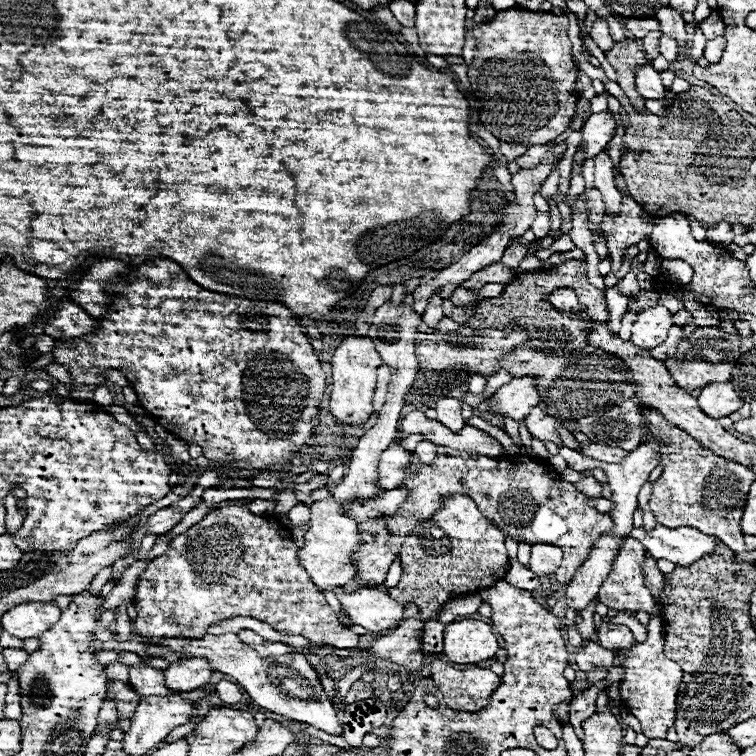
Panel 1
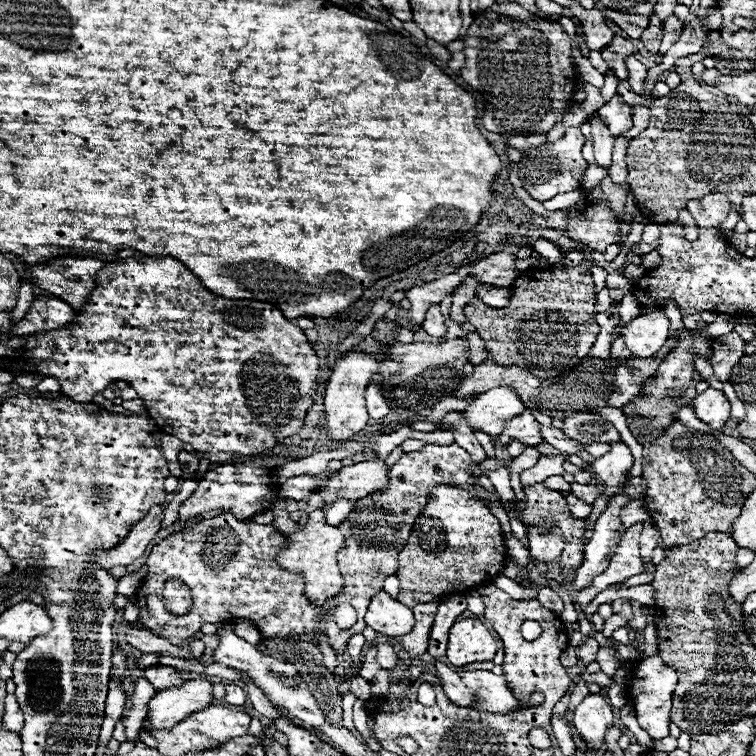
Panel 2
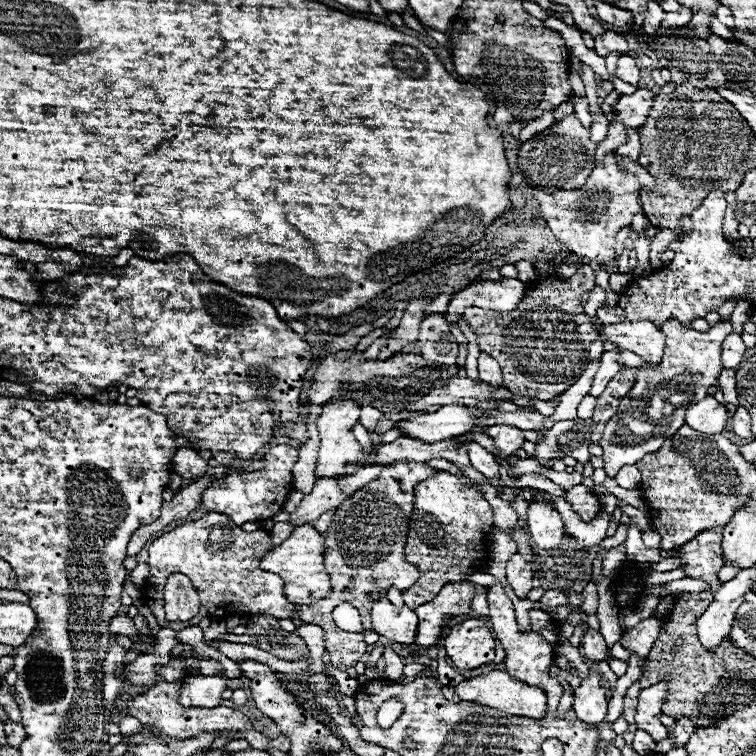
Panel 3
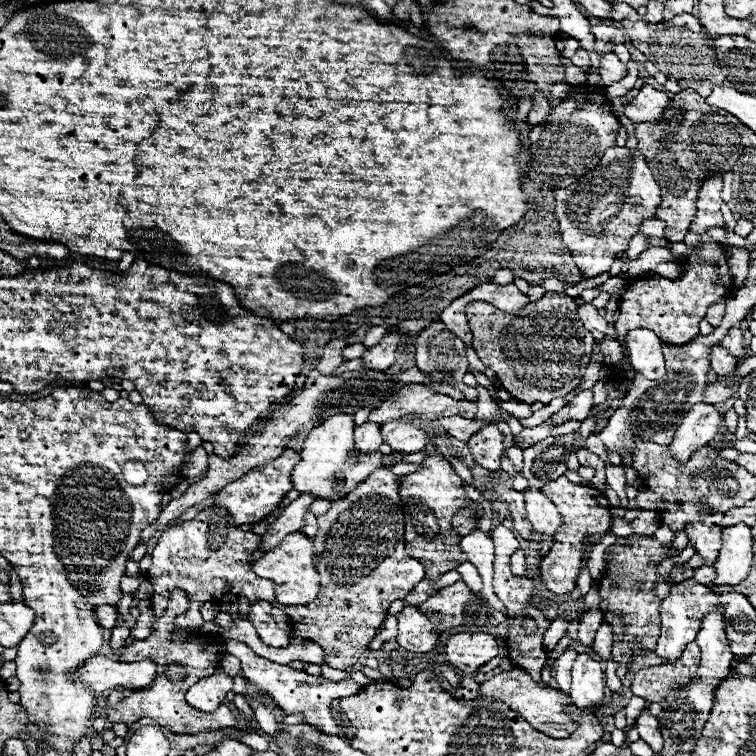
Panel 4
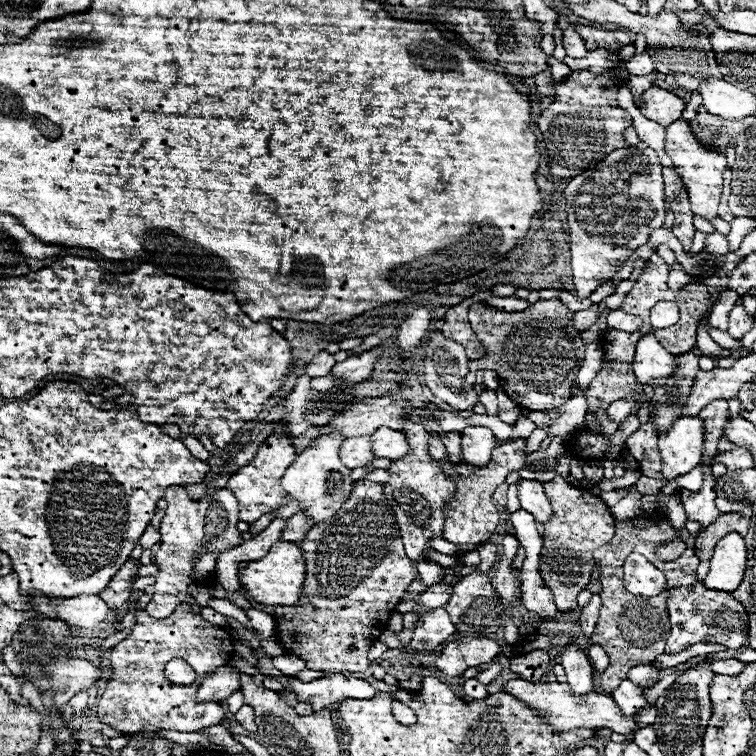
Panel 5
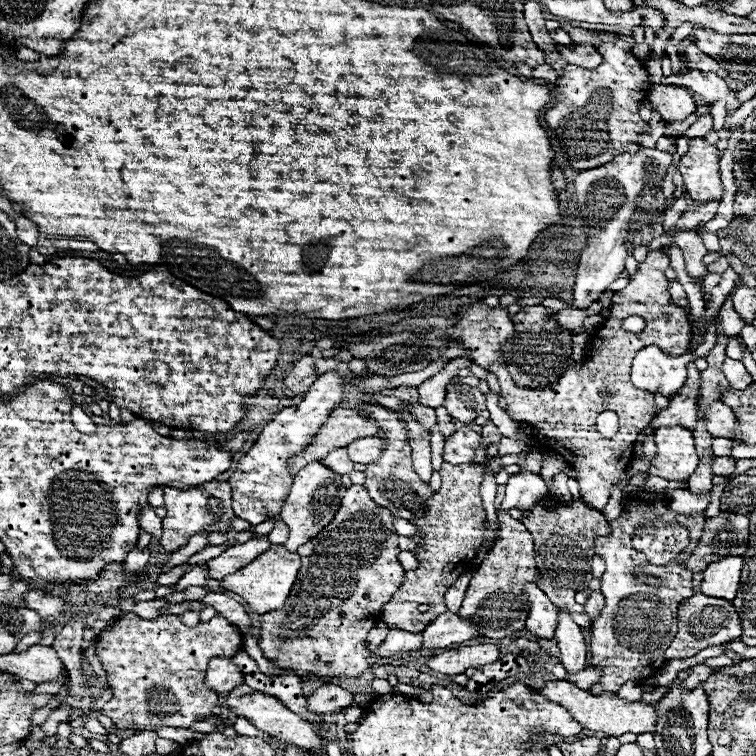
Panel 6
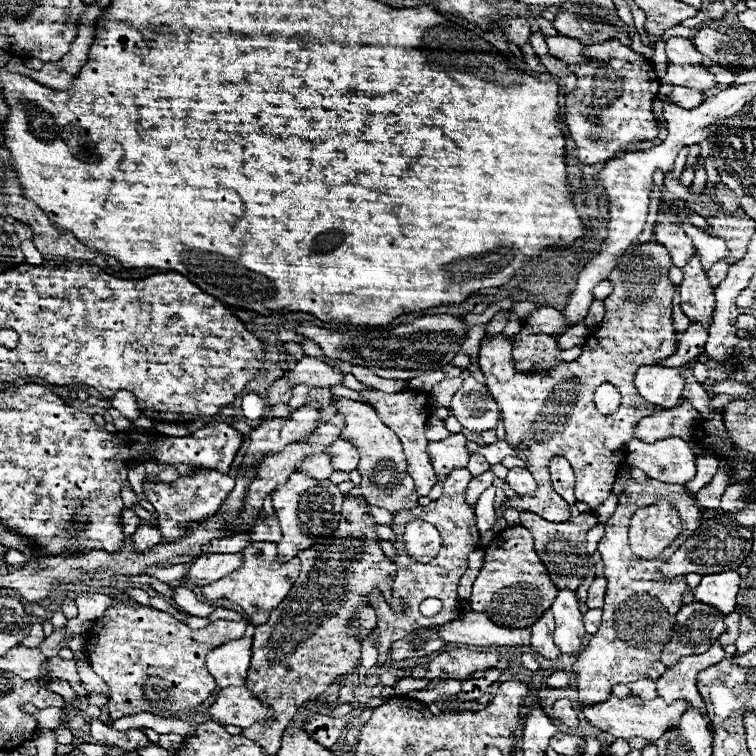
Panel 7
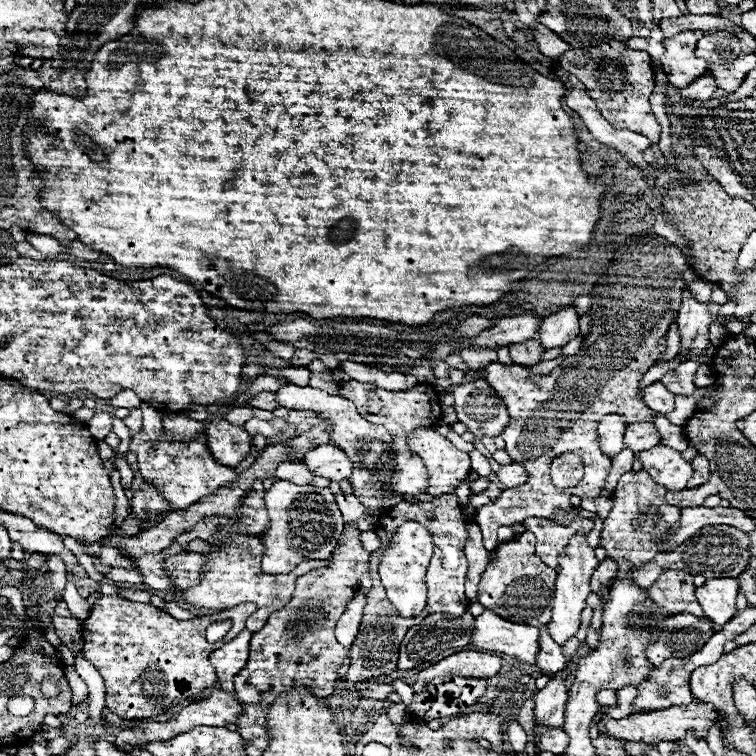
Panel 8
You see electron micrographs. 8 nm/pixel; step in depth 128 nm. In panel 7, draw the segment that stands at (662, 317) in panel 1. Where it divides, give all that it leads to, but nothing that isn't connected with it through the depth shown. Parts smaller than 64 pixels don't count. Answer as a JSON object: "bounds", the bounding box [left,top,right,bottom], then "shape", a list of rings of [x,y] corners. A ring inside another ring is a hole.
{"bounds":[522,306,684,408],"shape":[[[540,306],[526,318],[522,318],[522,324],[530,324],[532,332],[544,332],[544,334],[556,334],[566,330],[568,320],[562,316],[560,310],[550,306]],[[644,364],[636,370],[634,384],[640,396],[644,396],[644,400],[660,404],[662,408],[672,408],[682,398],[684,378],[680,374],[680,368]]]}

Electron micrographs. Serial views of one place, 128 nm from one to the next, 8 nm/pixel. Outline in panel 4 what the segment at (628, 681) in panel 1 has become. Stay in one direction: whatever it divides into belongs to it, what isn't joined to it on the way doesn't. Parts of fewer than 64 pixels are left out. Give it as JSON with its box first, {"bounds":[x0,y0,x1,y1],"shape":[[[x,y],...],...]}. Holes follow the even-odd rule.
{"bounds":[636,708,662,754],"shape":[[[644,708],[640,712],[640,716],[636,718],[636,730],[640,732],[640,738],[652,746],[652,750],[656,754],[660,754],[662,750],[662,734],[660,734],[660,724],[658,720],[648,712],[648,708]]]}

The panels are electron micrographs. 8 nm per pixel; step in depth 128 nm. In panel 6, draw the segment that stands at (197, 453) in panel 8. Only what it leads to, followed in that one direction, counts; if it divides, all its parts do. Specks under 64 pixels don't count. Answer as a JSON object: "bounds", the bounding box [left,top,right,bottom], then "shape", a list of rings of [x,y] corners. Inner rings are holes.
{"bounds":[160,482,236,554],"shape":[[[208,482],[208,484],[200,484],[192,490],[178,490],[168,488],[164,490],[164,500],[166,500],[166,516],[162,520],[162,540],[160,546],[164,548],[164,552],[172,554],[178,548],[186,546],[188,540],[200,532],[212,530],[212,532],[222,532],[228,530],[232,526],[232,518],[236,518],[234,510],[232,510],[232,490],[226,482]]]}

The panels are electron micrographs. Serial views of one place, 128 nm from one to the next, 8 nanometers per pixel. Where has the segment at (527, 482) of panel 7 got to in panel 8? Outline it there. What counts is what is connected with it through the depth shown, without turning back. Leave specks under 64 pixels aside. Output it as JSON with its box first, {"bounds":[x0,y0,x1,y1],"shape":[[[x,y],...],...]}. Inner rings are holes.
{"bounds":[496,464,528,488],"shape":[[[506,464],[500,466],[500,470],[496,472],[498,480],[506,486],[506,488],[516,488],[520,484],[524,484],[528,480],[528,472],[524,470],[524,466],[520,464]]]}

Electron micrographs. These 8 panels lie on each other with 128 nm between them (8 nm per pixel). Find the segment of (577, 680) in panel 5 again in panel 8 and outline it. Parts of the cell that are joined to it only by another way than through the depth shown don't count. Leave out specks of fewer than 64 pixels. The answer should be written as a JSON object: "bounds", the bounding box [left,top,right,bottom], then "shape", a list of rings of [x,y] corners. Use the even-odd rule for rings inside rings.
{"bounds":[548,534,598,644],"shape":[[[584,534],[574,536],[570,540],[570,544],[566,546],[564,554],[560,556],[560,572],[558,572],[554,600],[552,600],[554,602],[552,620],[548,622],[548,630],[550,630],[550,636],[554,638],[554,642],[566,644],[566,640],[576,636],[578,626],[580,626],[580,614],[586,608],[586,598],[590,594],[590,576],[594,574],[596,566],[598,566],[598,560],[594,556],[594,550],[586,544],[586,536]]]}

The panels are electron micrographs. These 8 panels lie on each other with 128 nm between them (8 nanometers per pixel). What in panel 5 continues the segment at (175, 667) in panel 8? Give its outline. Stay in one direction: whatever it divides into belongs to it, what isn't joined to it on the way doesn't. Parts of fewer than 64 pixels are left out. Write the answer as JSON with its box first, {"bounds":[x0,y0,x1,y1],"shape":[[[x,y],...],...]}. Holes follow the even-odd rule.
{"bounds":[96,604,232,736],"shape":[[[189,604],[176,606],[176,610],[164,620],[156,620],[144,610],[138,610],[132,634],[116,644],[108,658],[112,676],[102,698],[98,700],[96,716],[104,724],[128,736],[156,730],[196,732],[220,724],[224,720],[224,708],[220,704],[196,704],[192,700],[200,682],[176,686],[166,680],[164,666],[172,658],[186,660],[194,672],[204,678],[216,668],[228,664],[232,658],[232,636],[223,627],[204,619],[201,614],[194,615]]]}

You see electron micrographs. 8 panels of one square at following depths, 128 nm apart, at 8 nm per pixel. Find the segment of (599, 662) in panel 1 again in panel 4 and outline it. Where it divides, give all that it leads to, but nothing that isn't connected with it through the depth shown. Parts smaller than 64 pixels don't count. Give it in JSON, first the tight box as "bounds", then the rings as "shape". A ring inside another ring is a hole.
{"bounds":[578,610,602,648],"shape":[[[590,610],[590,612],[586,612],[580,618],[580,624],[578,624],[580,626],[578,628],[578,640],[580,640],[580,644],[592,648],[594,636],[596,636],[596,630],[598,630],[600,622],[602,622],[602,612],[600,610]]]}

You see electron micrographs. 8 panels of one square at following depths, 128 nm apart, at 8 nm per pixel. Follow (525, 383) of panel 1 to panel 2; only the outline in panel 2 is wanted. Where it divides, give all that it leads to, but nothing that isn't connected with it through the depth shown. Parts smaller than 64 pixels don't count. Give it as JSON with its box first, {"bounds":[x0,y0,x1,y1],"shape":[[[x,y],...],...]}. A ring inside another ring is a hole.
{"bounds":[464,386,526,436],"shape":[[[498,386],[478,396],[466,410],[464,416],[472,428],[480,428],[490,436],[498,436],[504,424],[524,412],[526,406],[514,388]]]}

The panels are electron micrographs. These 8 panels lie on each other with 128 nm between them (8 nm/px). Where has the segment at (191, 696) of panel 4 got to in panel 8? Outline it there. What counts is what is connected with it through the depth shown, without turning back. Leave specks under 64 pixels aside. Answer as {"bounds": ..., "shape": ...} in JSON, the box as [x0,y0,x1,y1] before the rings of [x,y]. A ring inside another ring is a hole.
{"bounds":[210,630,252,692],"shape":[[[242,630],[236,638],[232,638],[222,648],[218,648],[210,654],[210,664],[216,670],[218,684],[228,692],[234,692],[234,676],[248,662],[250,638],[252,638],[252,632]]]}

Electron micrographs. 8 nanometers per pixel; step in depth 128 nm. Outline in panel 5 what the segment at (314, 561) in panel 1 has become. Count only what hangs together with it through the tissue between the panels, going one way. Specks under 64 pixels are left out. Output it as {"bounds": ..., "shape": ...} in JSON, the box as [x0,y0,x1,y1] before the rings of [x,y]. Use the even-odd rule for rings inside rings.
{"bounds":[240,542,304,606],"shape":[[[276,542],[270,552],[256,562],[250,562],[242,572],[240,572],[240,582],[242,586],[248,588],[248,598],[256,600],[266,606],[292,606],[298,604],[302,598],[302,588],[304,588],[304,550],[296,542]]]}

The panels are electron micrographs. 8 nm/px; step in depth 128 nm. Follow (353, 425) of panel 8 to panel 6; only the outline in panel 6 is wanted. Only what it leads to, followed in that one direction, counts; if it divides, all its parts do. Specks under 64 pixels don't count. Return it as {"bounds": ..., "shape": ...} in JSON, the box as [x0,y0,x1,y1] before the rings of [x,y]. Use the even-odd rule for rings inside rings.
{"bounds":[364,404,434,520],"shape":[[[364,404],[364,412],[370,414],[374,420],[380,420],[380,428],[382,428],[380,436],[384,436],[384,440],[388,440],[388,448],[384,448],[384,456],[380,456],[380,460],[368,464],[364,486],[368,488],[372,500],[376,500],[376,504],[388,508],[394,516],[406,518],[406,520],[422,518],[424,508],[426,508],[428,500],[434,496],[434,492],[430,490],[430,484],[424,482],[412,466],[412,452],[408,450],[408,430],[406,430],[404,420],[400,420],[400,416],[394,410],[384,408],[384,406]]]}

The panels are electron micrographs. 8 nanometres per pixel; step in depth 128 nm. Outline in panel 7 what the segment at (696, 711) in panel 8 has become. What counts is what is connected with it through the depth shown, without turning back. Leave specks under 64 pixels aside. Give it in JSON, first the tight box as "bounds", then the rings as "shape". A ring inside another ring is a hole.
{"bounds":[578,696,686,740],"shape":[[[628,696],[628,698],[608,698],[606,702],[598,702],[598,704],[578,704],[578,710],[584,714],[584,718],[588,720],[590,726],[612,734],[614,738],[632,738],[632,736],[642,736],[644,740],[658,740],[662,736],[662,732],[666,732],[668,728],[672,728],[672,724],[676,724],[676,720],[682,716],[686,708],[684,700],[676,700],[674,704],[666,704],[662,698],[654,698],[654,700],[640,700],[636,696]]]}

